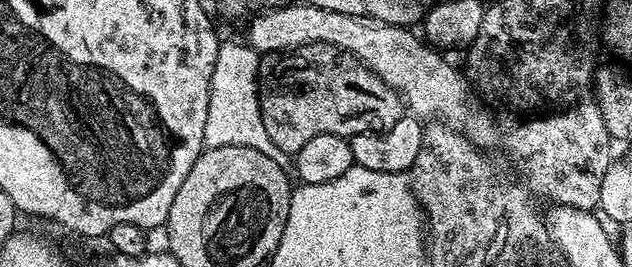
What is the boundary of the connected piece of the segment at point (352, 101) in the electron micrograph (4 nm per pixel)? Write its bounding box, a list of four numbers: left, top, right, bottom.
[259,43,406,153]

